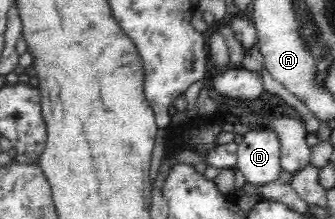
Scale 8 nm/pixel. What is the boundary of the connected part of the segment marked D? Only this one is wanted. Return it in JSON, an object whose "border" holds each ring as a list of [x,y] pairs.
{"border":[[[263,126],[250,129],[237,145],[237,168],[252,185],[266,185],[279,177],[282,155],[278,134]]]}

